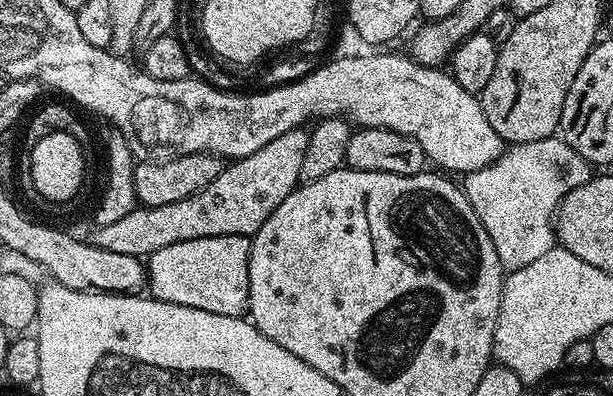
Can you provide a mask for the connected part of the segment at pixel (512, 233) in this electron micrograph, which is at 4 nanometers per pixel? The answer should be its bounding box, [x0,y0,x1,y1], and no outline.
[461,135,594,274]

